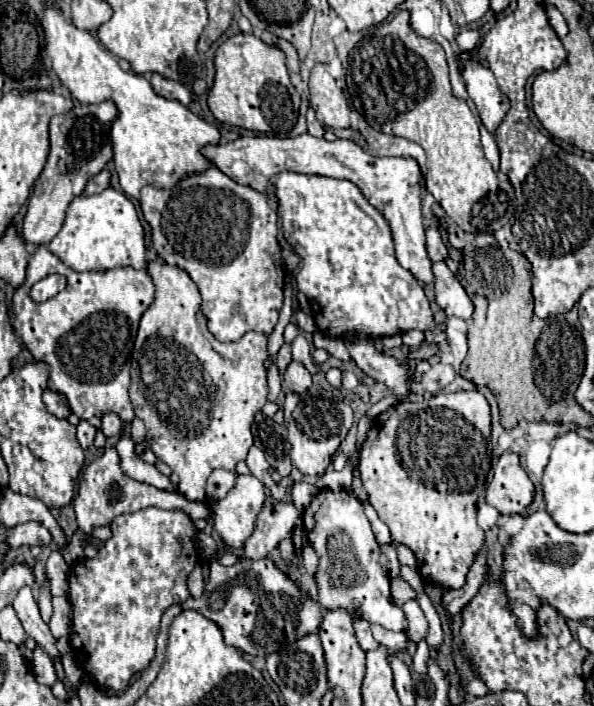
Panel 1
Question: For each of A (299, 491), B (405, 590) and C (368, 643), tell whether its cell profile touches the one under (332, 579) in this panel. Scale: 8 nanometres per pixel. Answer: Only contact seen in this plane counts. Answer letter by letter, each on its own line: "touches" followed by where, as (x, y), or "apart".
A: touches (311, 501)
B: touches (390, 596)
C: touches (365, 620)

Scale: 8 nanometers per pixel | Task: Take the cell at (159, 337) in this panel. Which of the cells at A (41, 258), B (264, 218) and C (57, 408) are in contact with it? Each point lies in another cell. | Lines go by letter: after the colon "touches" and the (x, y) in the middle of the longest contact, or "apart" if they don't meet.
A: touches (153, 295)
B: touches (200, 306)
C: apart

